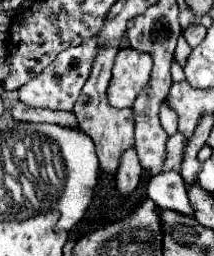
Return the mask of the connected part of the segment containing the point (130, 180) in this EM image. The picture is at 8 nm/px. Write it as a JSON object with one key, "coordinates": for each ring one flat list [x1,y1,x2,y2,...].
{"coordinates":[[129,150,121,158,121,166,117,172,117,190,121,196,127,196,139,186,139,182,141,182,141,166,137,160,137,152]]}

